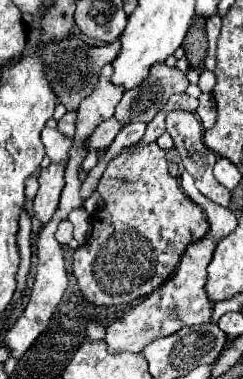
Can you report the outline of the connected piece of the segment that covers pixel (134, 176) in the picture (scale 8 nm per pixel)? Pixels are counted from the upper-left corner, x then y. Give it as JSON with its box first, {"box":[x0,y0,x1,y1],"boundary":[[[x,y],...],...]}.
{"box":[73,142,209,306],"boundary":[[[155,142],[123,148],[121,154],[107,164],[97,190],[105,200],[105,208],[97,210],[93,216],[93,234],[89,242],[75,250],[73,274],[79,278],[79,286],[89,302],[97,306],[131,304],[149,296],[173,276],[185,248],[205,236],[209,222],[205,212],[185,196],[177,178],[167,172],[165,150],[161,150]]]}

